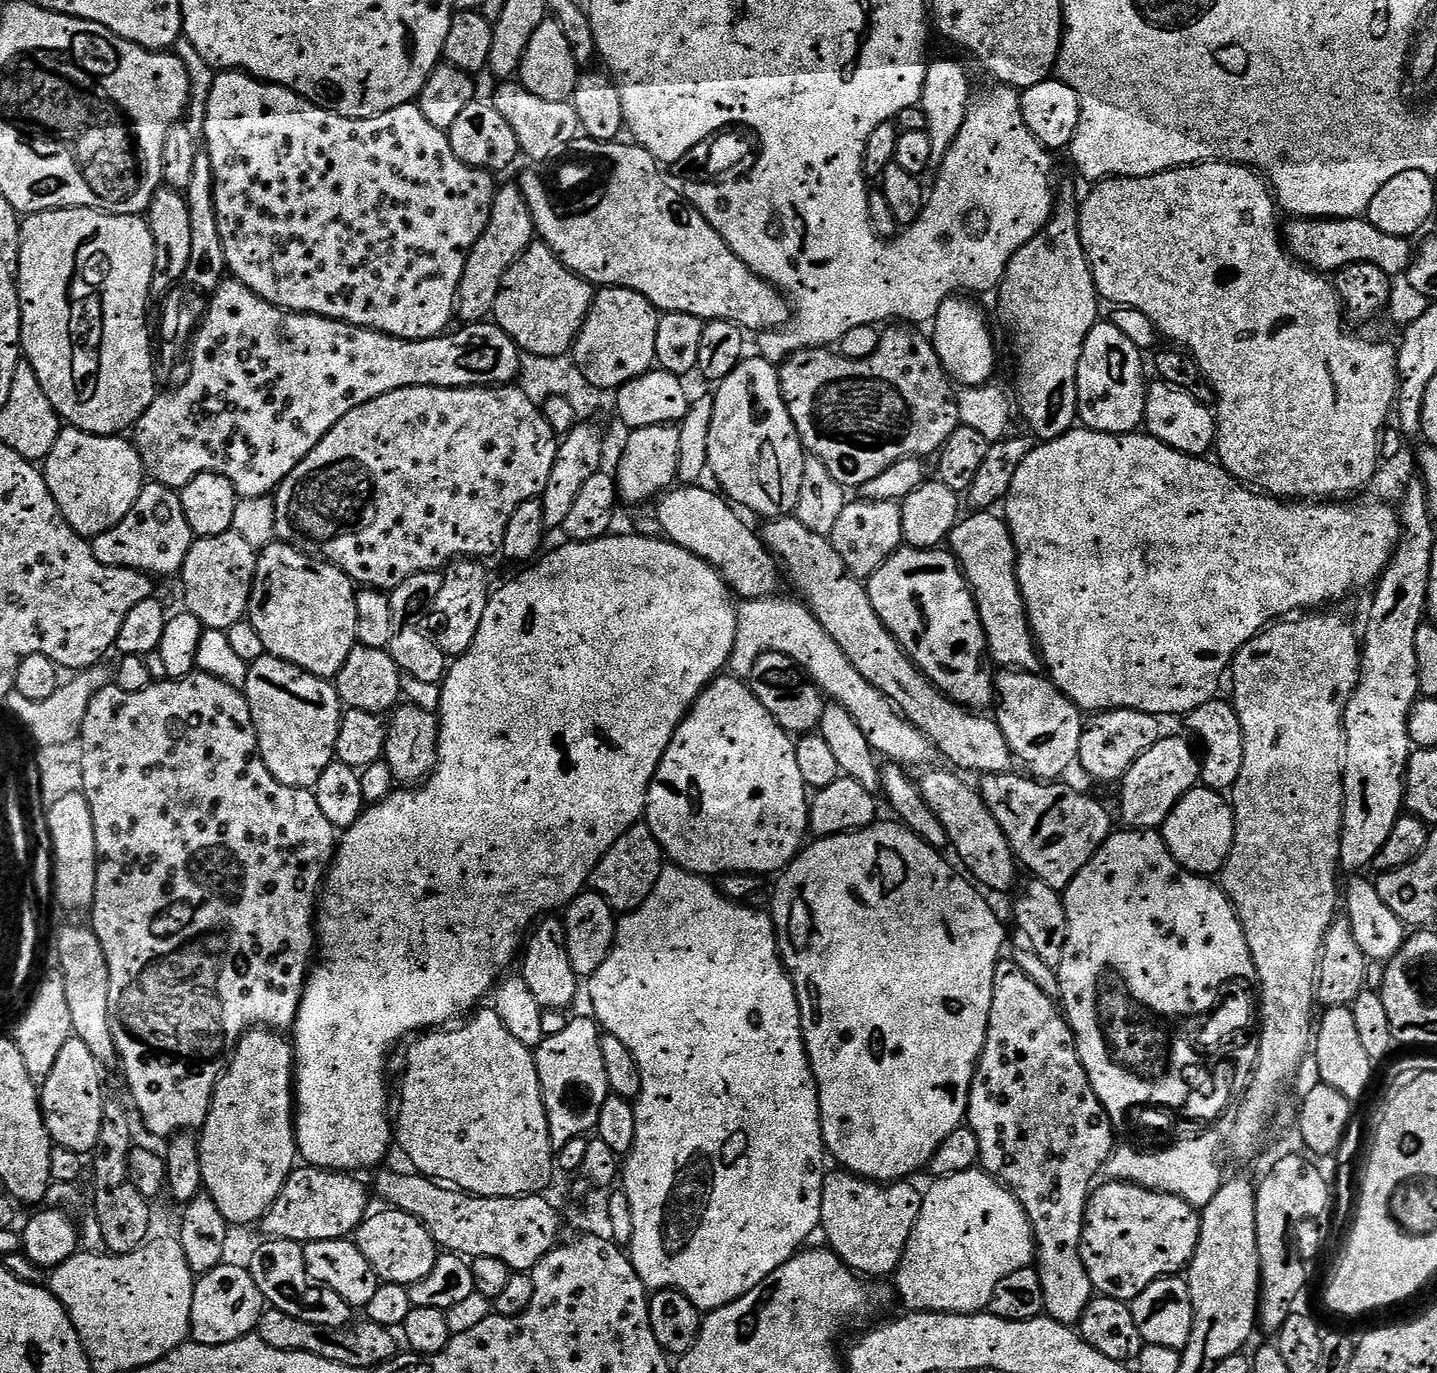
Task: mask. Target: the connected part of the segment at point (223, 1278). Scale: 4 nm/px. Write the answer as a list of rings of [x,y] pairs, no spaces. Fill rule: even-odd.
[[[231,1262],[219,1264],[214,1270],[203,1273],[196,1280],[194,1302],[192,1303],[191,1339],[198,1344],[229,1344],[251,1336],[260,1322],[260,1315],[266,1310],[264,1295],[258,1290],[247,1267]]]

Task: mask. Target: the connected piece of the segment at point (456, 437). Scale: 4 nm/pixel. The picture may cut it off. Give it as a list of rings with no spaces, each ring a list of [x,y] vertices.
[[[485,386],[482,388],[399,388],[390,394],[382,394],[343,416],[322,442],[294,466],[294,470],[281,482],[274,493],[276,507],[275,539],[291,544],[309,556],[327,560],[342,570],[357,585],[381,590],[397,588],[406,578],[423,572],[443,569],[457,558],[484,558],[501,551],[504,546],[506,526],[514,518],[514,510],[522,502],[530,502],[543,496],[546,482],[550,482],[550,470],[554,470],[558,433],[544,416],[541,405],[535,404],[519,386]]]

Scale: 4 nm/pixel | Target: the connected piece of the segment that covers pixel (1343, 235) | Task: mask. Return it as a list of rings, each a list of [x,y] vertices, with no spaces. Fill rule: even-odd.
[[[1292,218],[1282,228],[1282,236],[1293,260],[1321,274],[1336,274],[1352,264],[1378,266],[1390,278],[1403,277],[1412,264],[1414,244],[1411,239],[1382,234],[1366,218],[1354,220],[1310,220]]]

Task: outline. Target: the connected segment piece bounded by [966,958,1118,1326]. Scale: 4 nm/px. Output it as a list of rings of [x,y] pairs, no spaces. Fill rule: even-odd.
[[[1012,958],[1001,959],[996,966],[994,974],[994,998],[990,1006],[990,1022],[984,1049],[980,1055],[980,1063],[976,1066],[976,1073],[972,1079],[972,1089],[968,1099],[968,1114],[966,1117],[967,1127],[978,1134],[978,1148],[980,1150],[979,1167],[987,1172],[989,1176],[995,1176],[1008,1191],[1016,1195],[1016,1200],[1024,1207],[1024,1213],[1032,1224],[1036,1251],[1034,1253],[1034,1267],[1042,1278],[1042,1294],[1044,1295],[1044,1311],[1051,1319],[1060,1324],[1069,1326],[1079,1325],[1086,1306],[1094,1298],[1094,1289],[1090,1278],[1086,1274],[1086,1266],[1080,1257],[1080,1239],[1084,1229],[1084,1211],[1088,1205],[1089,1195],[1094,1187],[1095,1178],[1107,1165],[1112,1156],[1112,1151],[1117,1147],[1118,1137],[1112,1128],[1112,1117],[1102,1106],[1098,1094],[1094,1094],[1094,1086],[1090,1086],[1090,1078],[1080,1061],[1080,1055],[1076,1049],[1076,1036],[1068,1025],[1067,1019],[1058,1007],[1057,1001],[1048,997],[1030,980],[1029,977],[1019,968]]]

